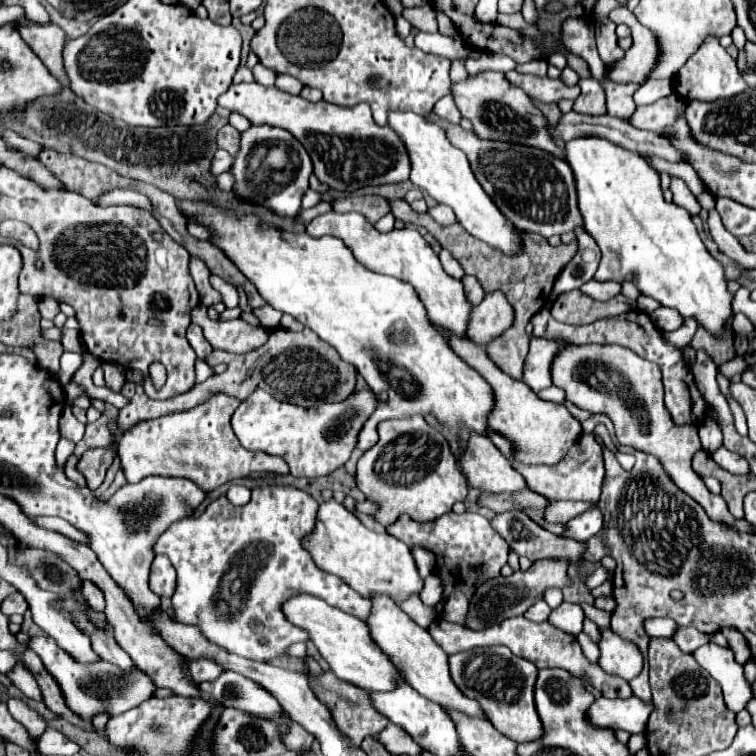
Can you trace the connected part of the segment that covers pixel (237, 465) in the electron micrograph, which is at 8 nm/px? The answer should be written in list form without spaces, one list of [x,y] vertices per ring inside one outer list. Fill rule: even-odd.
[[[214,395],[210,401],[190,411],[142,421],[124,433],[118,431],[116,421],[110,423],[110,431],[116,435],[118,457],[128,483],[138,483],[148,475],[168,475],[192,479],[204,491],[212,491],[252,471],[274,471],[286,475],[288,465],[284,459],[264,451],[248,451],[240,445],[230,427],[230,417],[238,403],[240,401],[234,397]]]

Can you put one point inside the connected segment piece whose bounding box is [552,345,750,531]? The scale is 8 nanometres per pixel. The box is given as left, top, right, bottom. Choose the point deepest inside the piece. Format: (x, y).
(610, 379)

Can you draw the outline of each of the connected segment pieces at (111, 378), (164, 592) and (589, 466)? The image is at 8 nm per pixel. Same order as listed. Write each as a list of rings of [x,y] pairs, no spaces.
[[[104,363],[102,367],[104,367],[104,375],[106,375],[106,385],[114,391],[120,391],[122,383],[124,383],[124,367],[114,365],[114,363]]]
[[[156,555],[150,569],[152,591],[160,597],[170,597],[176,589],[176,571],[166,555]]]
[[[582,435],[580,441],[572,447],[572,451],[562,459],[556,467],[548,465],[522,465],[512,459],[514,467],[526,477],[528,487],[552,501],[592,501],[600,499],[600,487],[604,479],[604,461],[602,447],[592,439],[592,435]]]

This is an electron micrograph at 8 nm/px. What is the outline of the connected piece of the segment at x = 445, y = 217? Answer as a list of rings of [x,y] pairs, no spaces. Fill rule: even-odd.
[[[434,207],[434,209],[430,209],[428,211],[430,215],[432,215],[432,219],[436,221],[436,223],[440,223],[440,225],[450,225],[450,223],[454,223],[456,221],[456,215],[454,215],[454,211],[450,209],[450,207]]]

